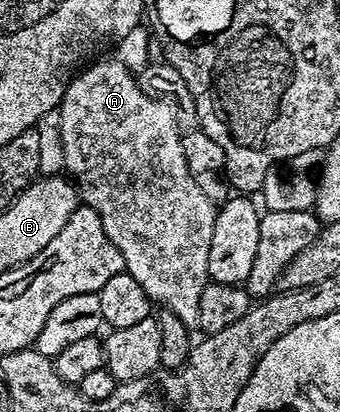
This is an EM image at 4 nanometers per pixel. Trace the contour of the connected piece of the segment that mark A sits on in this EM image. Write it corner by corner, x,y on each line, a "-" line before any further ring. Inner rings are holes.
95,60
93,63
87,64
81,72
71,77
70,84
66,86
62,104
56,110
60,115
60,139
64,155
62,167
78,186
81,200
88,207
92,207
92,211
96,211
96,215
100,215
100,223
104,223
104,235
108,235
108,239
112,239
112,243
116,243
116,251
120,251
120,255
124,255
125,272
130,273
132,279
136,279
136,283
140,283
140,287
144,287
151,302
173,311
184,322
187,329
194,331
198,329
200,319
200,299
204,295
204,287
208,284
208,247
212,247
216,207
210,202
208,195
204,195
204,191
200,191
200,187
196,187
196,179
192,179
192,175
188,171
188,163
184,163
182,133
174,124
174,114
170,106
165,101
149,97
138,86
137,76
132,70
123,65
121,60
113,60

